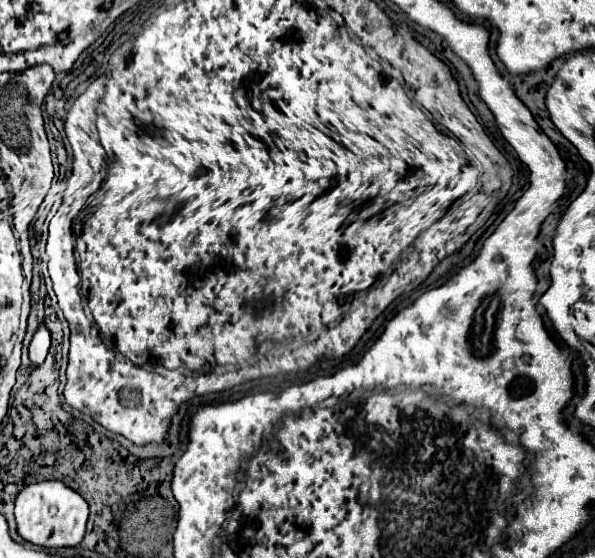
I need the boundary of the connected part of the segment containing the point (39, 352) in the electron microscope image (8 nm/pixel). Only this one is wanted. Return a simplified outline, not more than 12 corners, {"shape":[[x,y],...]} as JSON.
{"shape":[[38,325],[30,345],[30,361],[44,363],[50,347],[50,331]]}

